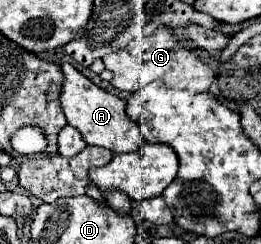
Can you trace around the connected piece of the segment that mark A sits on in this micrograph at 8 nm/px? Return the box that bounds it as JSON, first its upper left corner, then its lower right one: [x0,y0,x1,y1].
[60,63,144,153]

